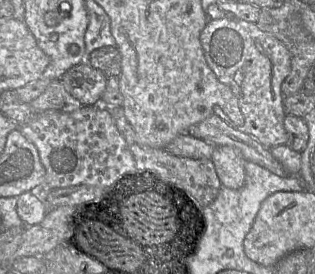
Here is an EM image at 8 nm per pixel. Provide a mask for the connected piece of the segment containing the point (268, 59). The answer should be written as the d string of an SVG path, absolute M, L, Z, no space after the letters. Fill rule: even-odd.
M225 17L209 19L200 34L205 60L217 79L230 87L244 116L242 125L235 125L223 110L215 105L213 113L232 128L249 134L264 147L286 145L288 135L284 127L281 85L290 73L290 53L277 38L251 23Z

